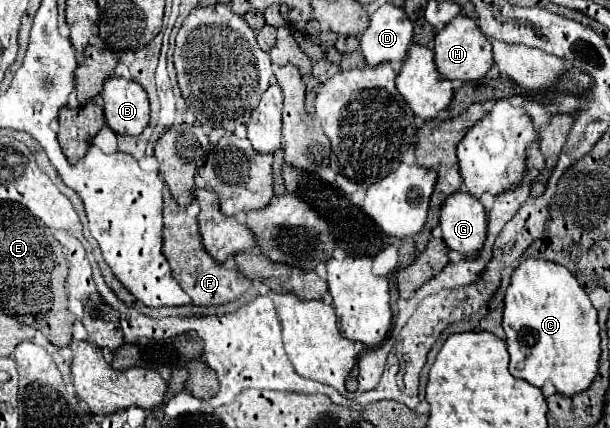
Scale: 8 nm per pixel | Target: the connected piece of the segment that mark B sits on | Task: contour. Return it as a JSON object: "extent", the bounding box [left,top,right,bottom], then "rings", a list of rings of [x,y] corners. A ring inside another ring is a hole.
{"extent":[103,77,149,135],"rings":[[[109,77],[103,85],[105,123],[117,135],[139,135],[149,123],[149,101],[145,89],[123,77]]]}

